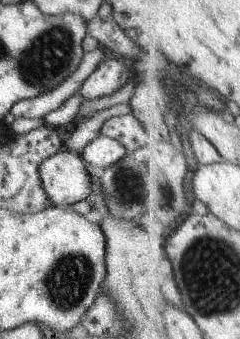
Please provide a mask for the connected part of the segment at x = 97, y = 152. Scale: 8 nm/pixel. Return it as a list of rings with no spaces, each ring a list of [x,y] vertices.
[[[100,135],[84,146],[80,157],[86,165],[90,164],[90,166],[96,166],[96,168],[106,169],[118,162],[122,156],[125,156],[126,152],[120,142],[105,135]]]

